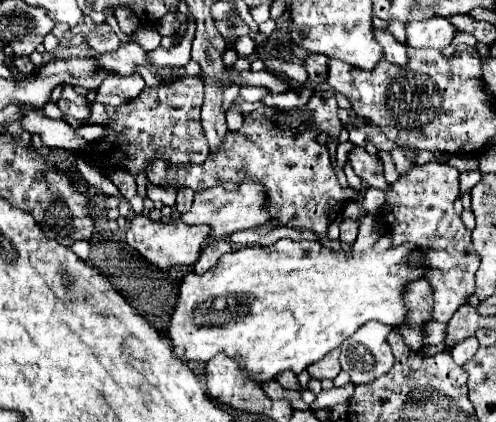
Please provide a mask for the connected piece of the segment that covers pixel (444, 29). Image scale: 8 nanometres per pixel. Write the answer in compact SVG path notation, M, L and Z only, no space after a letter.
M432 18L422 22L408 22L406 32L408 32L408 46L412 48L444 50L446 46L450 46L458 30L446 18Z

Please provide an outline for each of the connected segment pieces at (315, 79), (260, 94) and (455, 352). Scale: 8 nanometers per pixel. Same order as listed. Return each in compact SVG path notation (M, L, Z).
M310 54L304 68L306 68L312 84L320 84L320 82L326 80L326 76L328 76L328 60L330 58L326 58L322 54Z
M248 86L248 88L242 88L240 90L240 96L246 102L260 102L266 94L268 94L268 90L266 88L260 88L260 86Z
M470 336L470 338L462 340L462 342L458 342L458 344L452 348L450 354L452 354L452 358L454 358L460 366L464 366L468 360L474 358L476 350L478 350L478 340L476 340L474 336Z

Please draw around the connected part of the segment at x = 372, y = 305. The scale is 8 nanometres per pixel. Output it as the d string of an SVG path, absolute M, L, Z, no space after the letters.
M282 238L272 246L240 248L224 254L210 272L202 276L190 272L182 280L178 302L174 306L172 320L168 322L170 340L174 346L186 348L188 360L208 362L216 354L224 352L226 356L236 358L252 380L268 382L284 370L300 374L330 350L338 348L370 320L378 320L388 326L400 326L406 322L406 286L424 278L428 270L426 264L410 264L410 252L410 242L386 252L356 252L352 248L326 248L316 240L308 242L290 238Z

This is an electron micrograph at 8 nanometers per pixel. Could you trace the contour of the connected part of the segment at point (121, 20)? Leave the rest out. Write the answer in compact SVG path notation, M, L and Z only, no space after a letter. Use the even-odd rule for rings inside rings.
M116 8L115 17L121 30L125 34L133 34L139 27L139 19L129 8Z

